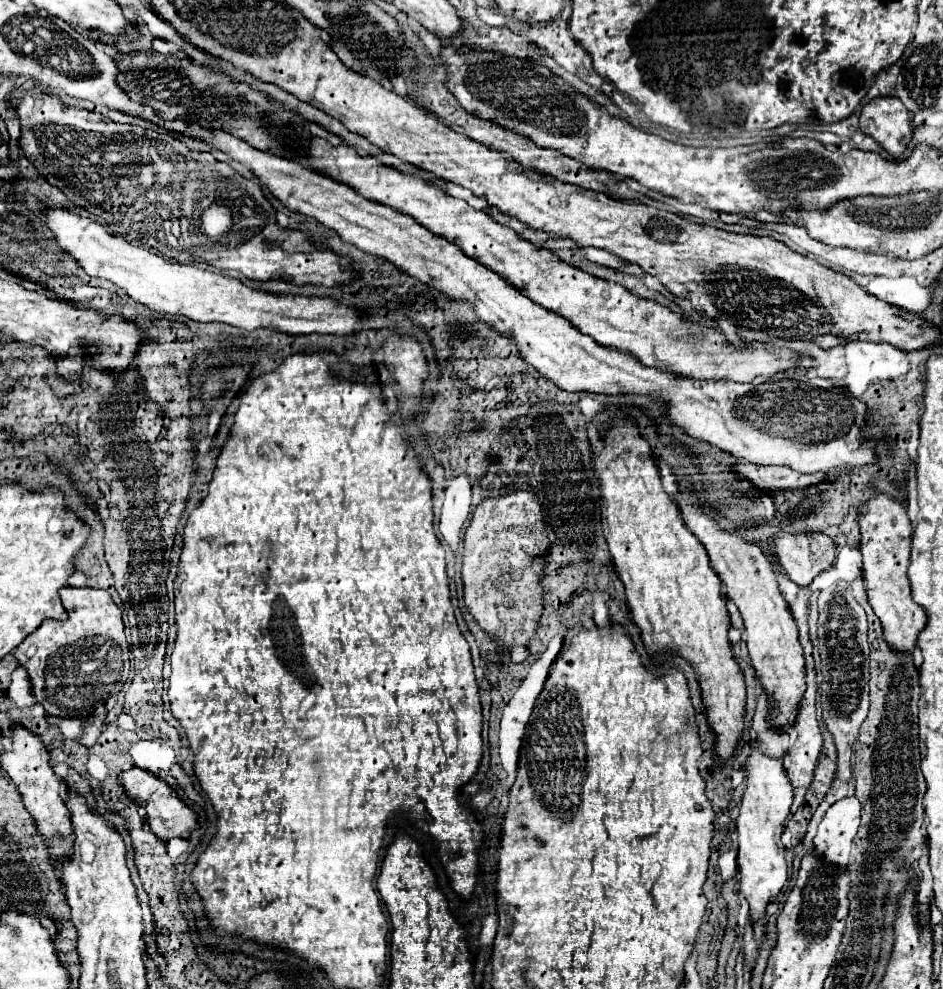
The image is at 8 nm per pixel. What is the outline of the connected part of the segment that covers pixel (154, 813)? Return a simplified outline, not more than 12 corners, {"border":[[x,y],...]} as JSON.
{"border":[[119,776],[157,838],[185,838],[197,814],[159,776]]}

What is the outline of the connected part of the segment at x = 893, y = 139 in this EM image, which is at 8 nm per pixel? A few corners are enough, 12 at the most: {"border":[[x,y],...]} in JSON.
{"border":[[899,98],[863,106],[859,128],[889,156],[911,142],[911,122]]}

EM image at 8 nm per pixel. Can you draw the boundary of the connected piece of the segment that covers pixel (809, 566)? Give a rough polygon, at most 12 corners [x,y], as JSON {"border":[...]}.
{"border":[[821,532],[773,536],[775,556],[799,586],[835,560]]}

